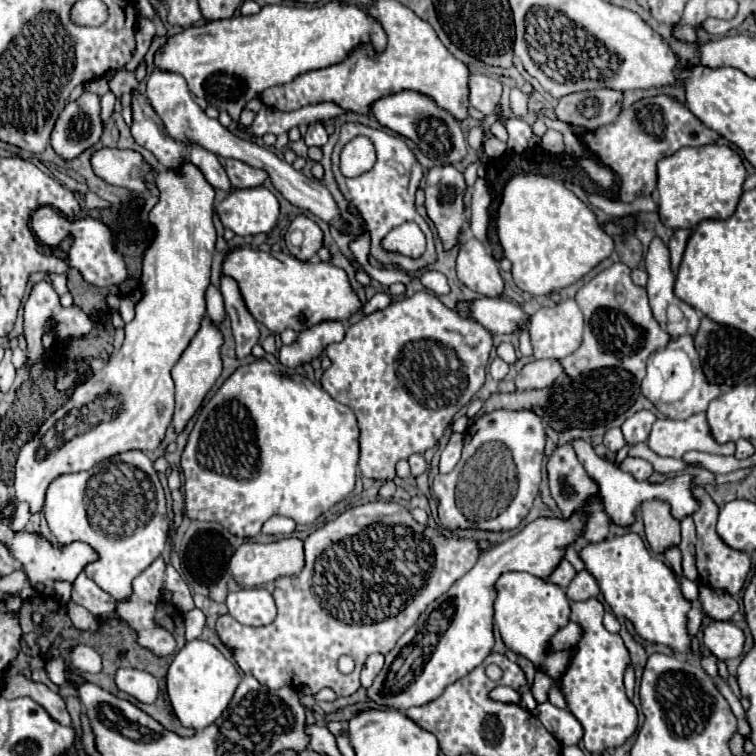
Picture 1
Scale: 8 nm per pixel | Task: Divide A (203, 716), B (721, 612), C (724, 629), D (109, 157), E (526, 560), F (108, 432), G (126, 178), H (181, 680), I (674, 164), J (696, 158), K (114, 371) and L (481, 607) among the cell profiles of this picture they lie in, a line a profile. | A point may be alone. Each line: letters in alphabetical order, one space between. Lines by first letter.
A H
B
C
D G
E L
F K
I J

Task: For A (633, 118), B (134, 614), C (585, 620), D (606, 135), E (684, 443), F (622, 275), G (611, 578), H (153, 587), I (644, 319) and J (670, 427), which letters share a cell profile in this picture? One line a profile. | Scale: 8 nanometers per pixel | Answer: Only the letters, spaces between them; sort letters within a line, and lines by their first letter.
A D
B H
C
E J
F I
G

